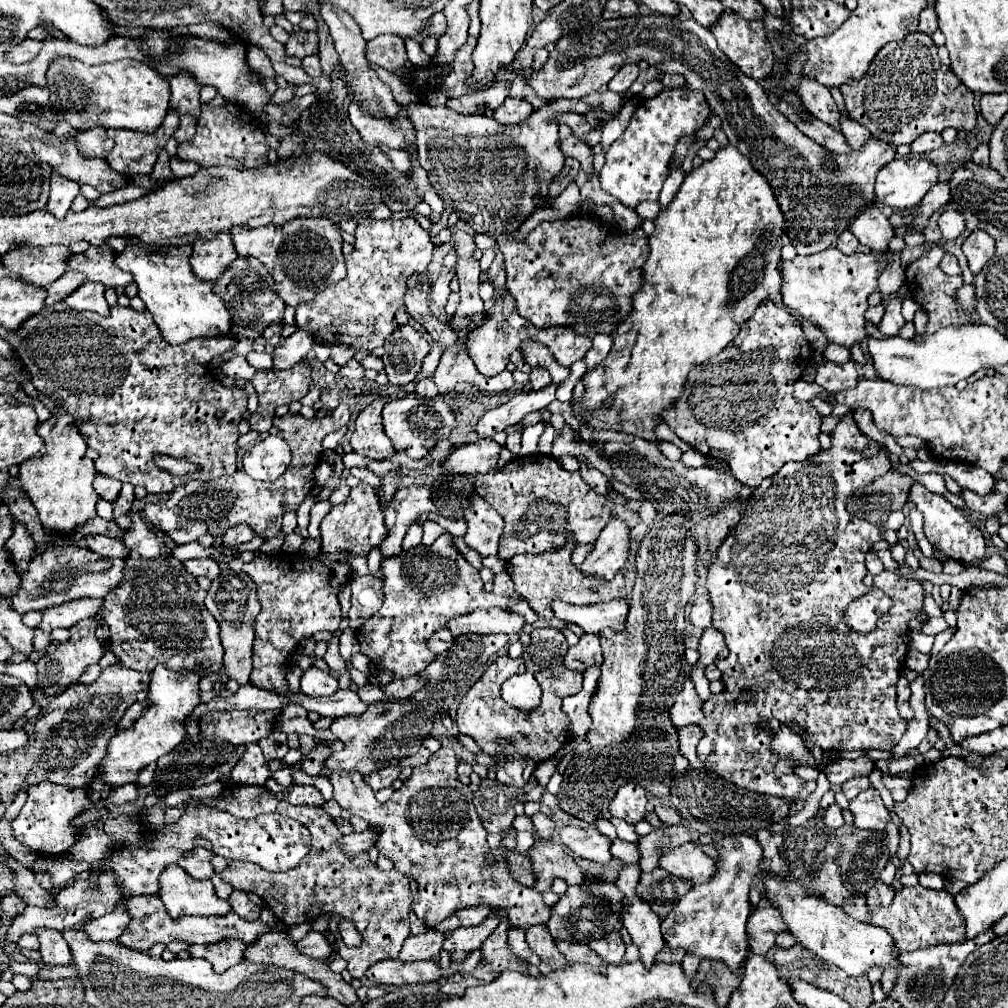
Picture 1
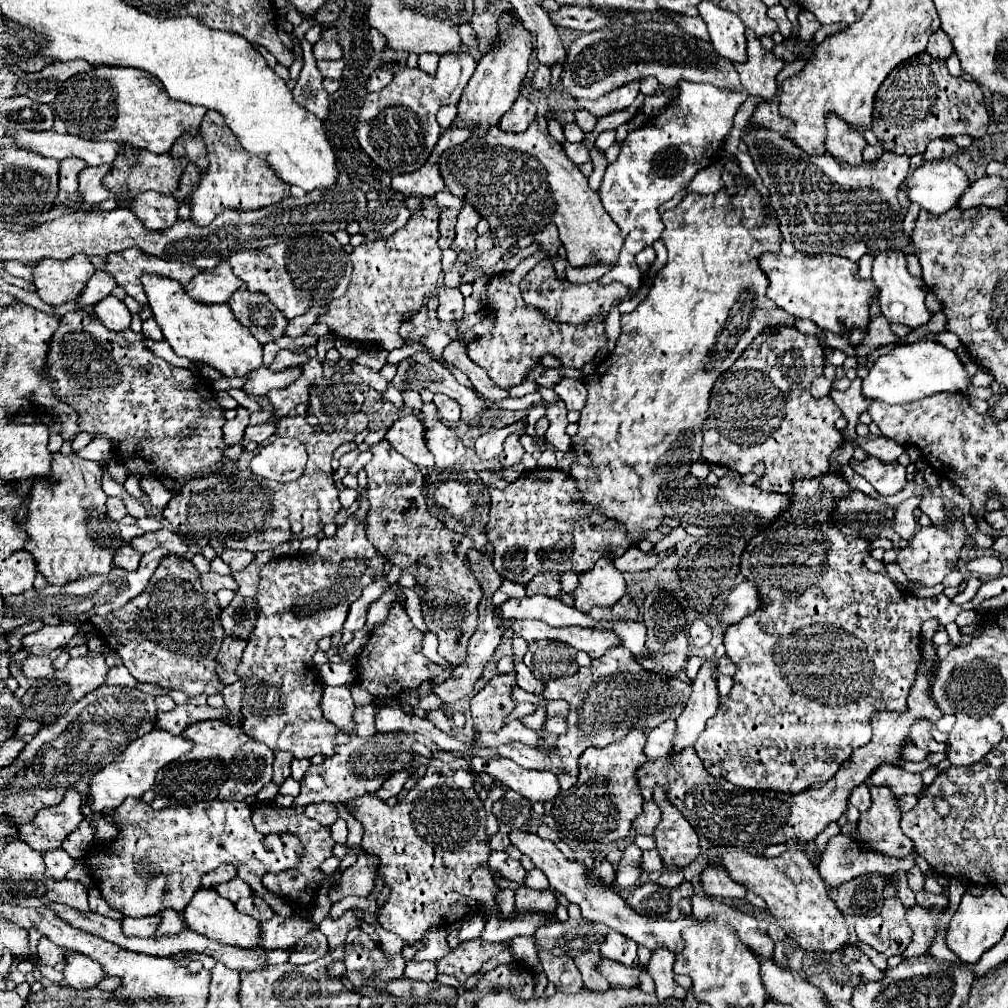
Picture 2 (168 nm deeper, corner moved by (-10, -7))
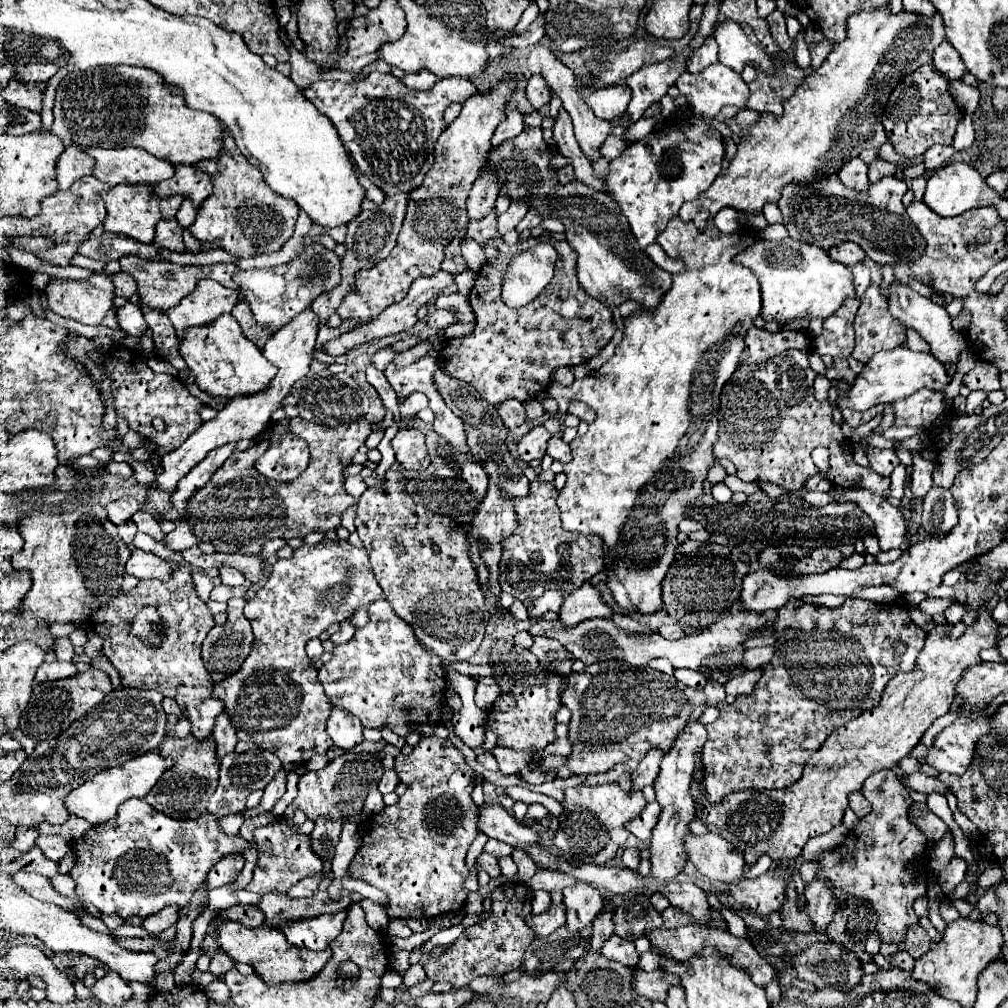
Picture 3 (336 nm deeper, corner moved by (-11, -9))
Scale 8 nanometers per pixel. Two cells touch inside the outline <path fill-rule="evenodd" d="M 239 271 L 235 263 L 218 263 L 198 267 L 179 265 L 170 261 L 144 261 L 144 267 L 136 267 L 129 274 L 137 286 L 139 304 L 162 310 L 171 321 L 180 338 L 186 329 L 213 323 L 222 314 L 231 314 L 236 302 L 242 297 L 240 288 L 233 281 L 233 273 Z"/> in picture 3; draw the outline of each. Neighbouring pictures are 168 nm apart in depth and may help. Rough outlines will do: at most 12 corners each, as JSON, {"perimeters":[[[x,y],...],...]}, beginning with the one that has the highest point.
{"perimeters":[[[144,261],[129,274],[139,304],[176,307],[210,279],[237,288],[235,263]],[[210,279],[162,310],[180,338],[231,314],[242,297]]]}

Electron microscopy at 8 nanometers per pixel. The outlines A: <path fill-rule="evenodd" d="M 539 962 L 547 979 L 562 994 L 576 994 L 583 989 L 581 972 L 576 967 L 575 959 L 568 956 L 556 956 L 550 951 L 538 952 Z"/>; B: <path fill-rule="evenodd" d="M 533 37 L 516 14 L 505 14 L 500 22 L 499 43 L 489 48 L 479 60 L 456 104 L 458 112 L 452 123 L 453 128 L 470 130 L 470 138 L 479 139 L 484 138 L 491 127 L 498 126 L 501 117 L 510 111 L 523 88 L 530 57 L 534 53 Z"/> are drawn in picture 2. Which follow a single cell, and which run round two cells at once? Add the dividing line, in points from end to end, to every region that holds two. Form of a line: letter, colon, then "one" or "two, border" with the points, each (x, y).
A: one
B: one

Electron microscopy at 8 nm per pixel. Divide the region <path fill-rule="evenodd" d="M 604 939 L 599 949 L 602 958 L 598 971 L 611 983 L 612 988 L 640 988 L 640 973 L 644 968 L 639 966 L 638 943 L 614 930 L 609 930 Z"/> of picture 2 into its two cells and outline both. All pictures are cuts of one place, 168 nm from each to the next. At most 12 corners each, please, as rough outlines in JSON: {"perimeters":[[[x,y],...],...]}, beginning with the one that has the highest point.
{"perimeters":[[[609,930],[599,949],[602,957],[639,966],[638,943]],[[605,957],[598,971],[612,988],[640,988],[642,966],[628,967]]]}

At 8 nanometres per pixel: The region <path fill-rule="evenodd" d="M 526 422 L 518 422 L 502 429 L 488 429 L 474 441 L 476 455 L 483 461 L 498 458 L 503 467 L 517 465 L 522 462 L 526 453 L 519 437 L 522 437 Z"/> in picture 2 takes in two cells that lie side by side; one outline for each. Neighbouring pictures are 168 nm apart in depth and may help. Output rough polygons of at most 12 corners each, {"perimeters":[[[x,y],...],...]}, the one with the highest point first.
{"perimeters":[[[526,422],[488,429],[472,447],[483,461],[499,458],[505,438],[523,433]],[[513,433],[505,438],[498,458],[506,468],[522,462],[526,453],[519,437]]]}

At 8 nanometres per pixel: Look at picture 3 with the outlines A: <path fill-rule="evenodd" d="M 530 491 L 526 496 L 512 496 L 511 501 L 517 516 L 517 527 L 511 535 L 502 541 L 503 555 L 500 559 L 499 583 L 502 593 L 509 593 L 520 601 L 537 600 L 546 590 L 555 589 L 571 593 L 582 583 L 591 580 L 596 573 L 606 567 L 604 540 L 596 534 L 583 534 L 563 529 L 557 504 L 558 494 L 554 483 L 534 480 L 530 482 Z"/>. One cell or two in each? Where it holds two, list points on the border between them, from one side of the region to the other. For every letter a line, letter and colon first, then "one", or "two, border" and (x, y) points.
A: one

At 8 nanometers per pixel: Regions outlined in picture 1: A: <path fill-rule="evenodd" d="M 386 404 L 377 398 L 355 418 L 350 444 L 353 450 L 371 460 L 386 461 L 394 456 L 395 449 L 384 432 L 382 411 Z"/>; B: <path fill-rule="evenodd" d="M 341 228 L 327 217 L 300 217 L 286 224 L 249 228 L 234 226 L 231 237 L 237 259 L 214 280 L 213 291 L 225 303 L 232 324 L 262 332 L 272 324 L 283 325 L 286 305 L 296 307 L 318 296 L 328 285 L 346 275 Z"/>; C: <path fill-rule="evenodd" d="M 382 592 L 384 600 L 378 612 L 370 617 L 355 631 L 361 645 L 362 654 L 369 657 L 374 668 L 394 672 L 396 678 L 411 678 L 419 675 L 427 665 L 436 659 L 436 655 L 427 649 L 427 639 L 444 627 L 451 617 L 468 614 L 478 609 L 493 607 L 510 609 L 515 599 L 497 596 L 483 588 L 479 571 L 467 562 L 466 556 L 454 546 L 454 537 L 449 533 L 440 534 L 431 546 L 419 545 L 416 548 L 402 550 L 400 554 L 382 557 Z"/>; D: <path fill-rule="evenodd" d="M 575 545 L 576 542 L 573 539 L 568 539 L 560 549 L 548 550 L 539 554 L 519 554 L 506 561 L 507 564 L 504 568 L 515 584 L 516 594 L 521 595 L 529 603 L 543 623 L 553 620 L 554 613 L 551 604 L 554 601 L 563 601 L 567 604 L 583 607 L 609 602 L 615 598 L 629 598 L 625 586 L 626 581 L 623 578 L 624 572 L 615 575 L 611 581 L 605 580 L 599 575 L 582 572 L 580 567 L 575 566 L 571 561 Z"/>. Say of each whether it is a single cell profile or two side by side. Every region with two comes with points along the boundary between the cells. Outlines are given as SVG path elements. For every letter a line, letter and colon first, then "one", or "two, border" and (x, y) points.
A: one
B: two, border (238, 256), (253, 255), (256, 257), (268, 269), (274, 280), (274, 291), (286, 304)
C: one
D: one

